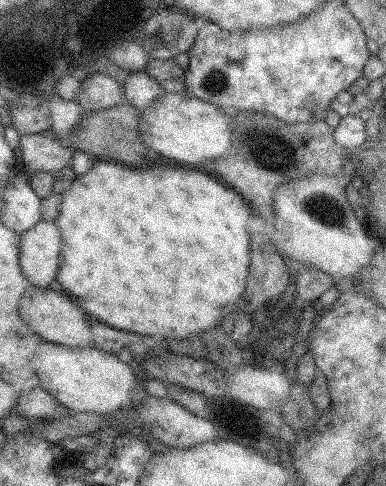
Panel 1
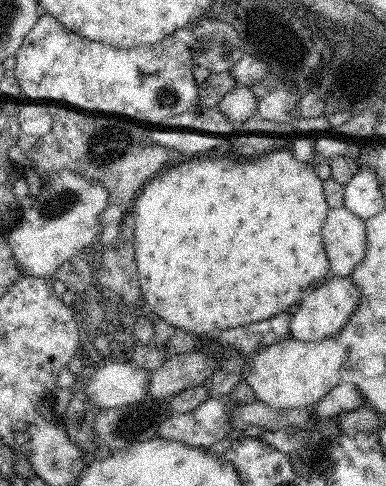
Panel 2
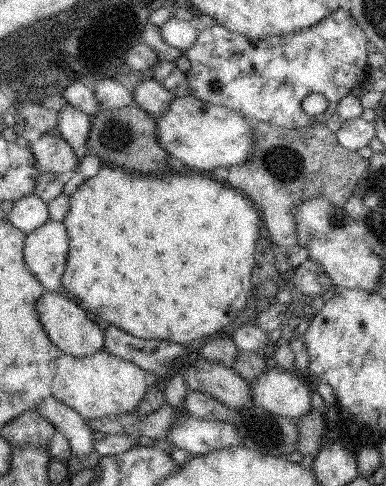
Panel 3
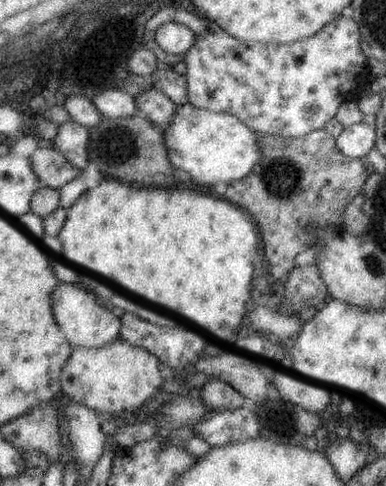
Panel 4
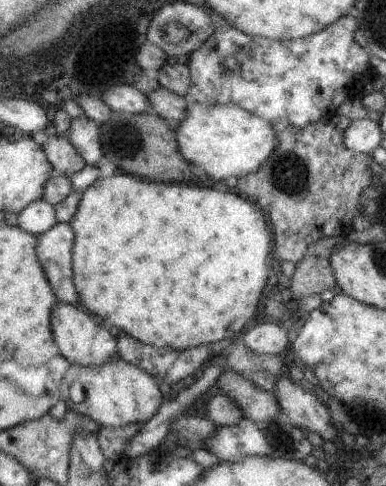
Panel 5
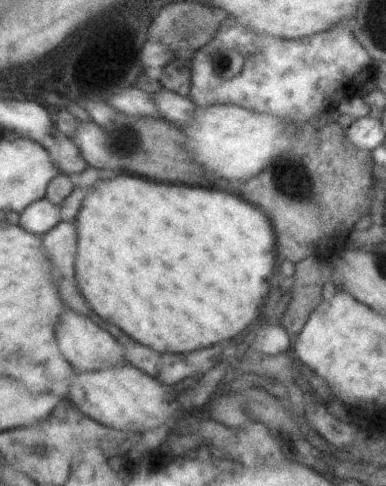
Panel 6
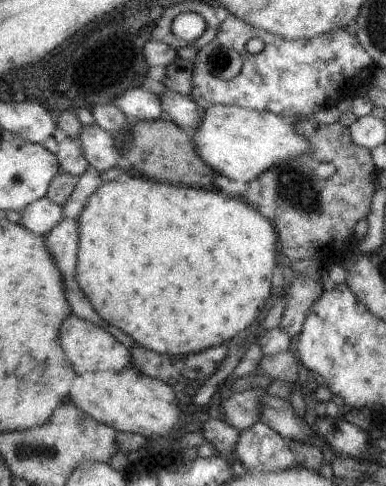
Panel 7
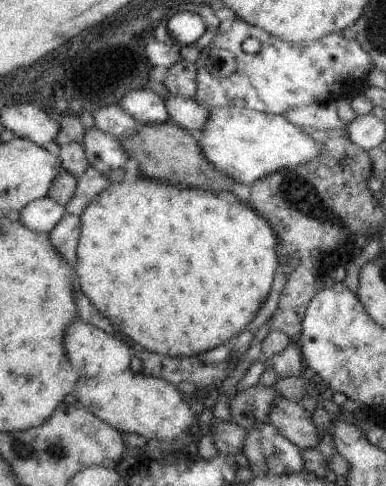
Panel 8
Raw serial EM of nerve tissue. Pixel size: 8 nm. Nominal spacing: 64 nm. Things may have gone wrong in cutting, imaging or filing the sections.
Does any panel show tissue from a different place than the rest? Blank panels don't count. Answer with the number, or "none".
none

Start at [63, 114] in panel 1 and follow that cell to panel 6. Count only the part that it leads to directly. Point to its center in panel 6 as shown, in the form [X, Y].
[90, 138]

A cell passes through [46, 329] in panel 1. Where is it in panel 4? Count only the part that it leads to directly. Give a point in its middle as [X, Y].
[88, 325]

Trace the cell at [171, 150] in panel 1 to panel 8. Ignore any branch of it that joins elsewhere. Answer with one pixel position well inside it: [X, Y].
[247, 145]

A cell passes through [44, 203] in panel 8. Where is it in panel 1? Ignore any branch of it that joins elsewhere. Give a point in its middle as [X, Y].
[19, 208]

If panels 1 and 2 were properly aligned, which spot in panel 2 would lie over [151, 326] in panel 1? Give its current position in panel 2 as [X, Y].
[235, 316]

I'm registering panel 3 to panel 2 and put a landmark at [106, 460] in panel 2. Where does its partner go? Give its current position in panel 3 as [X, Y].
[280, 465]

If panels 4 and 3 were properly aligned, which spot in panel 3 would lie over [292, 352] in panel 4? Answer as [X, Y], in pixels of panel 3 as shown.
[301, 339]

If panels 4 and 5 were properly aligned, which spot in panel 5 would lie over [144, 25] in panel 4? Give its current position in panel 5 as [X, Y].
[146, 22]

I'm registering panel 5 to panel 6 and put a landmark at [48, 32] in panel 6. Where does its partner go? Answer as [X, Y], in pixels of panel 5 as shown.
[48, 32]

